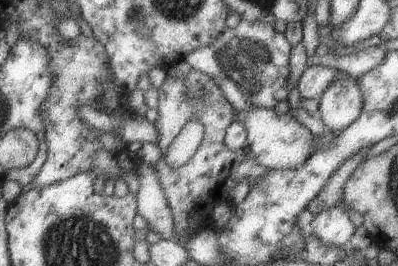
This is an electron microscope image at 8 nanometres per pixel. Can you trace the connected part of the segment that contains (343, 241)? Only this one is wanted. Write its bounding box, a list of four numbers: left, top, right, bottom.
[307,206,355,247]

